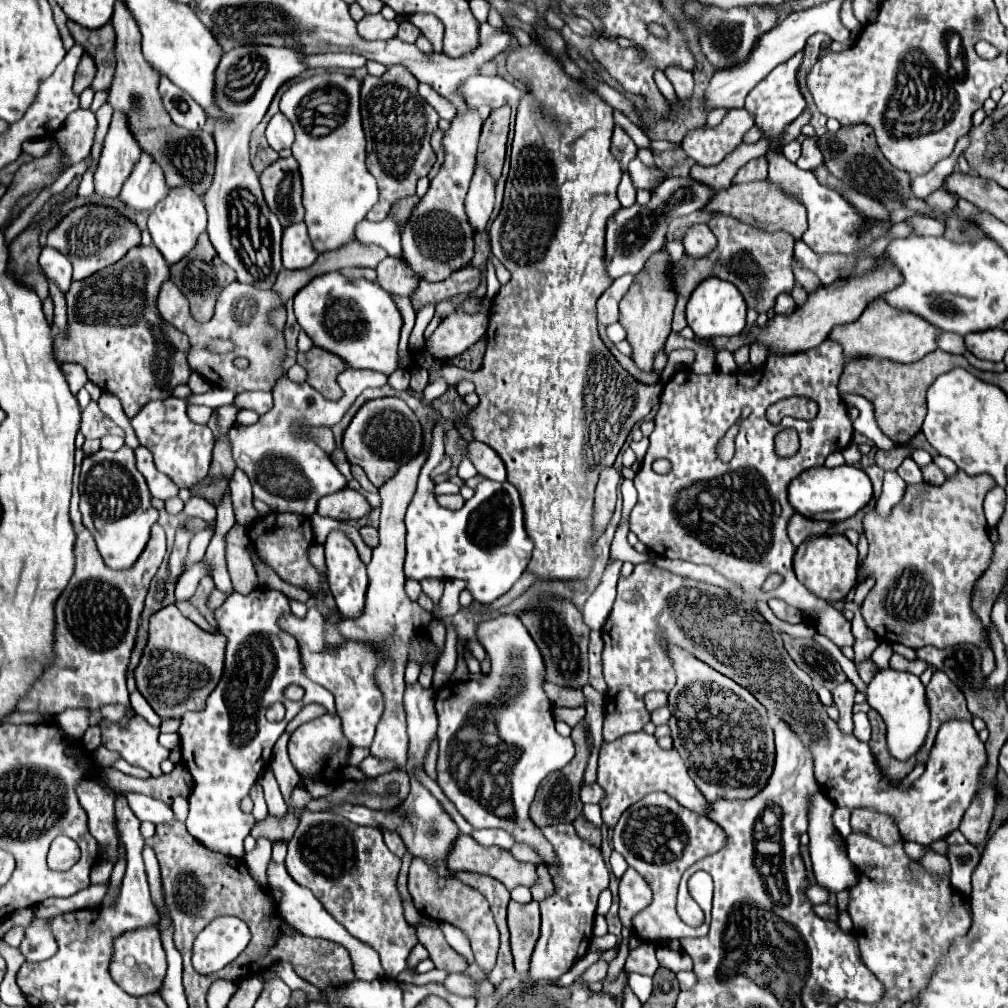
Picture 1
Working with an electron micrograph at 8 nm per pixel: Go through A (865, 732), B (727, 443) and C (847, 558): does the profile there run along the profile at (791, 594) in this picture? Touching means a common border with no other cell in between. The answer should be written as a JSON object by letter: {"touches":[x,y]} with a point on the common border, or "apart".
{"A":"apart","B":{"touches":[734,443]},"C":{"touches":[801,582]}}

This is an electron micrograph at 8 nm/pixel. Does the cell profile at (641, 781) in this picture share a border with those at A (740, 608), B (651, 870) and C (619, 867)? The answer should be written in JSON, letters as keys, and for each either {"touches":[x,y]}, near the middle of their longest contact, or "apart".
{"A":{"touches":[623,735]},"B":{"touches":[669,796]},"C":"apart"}

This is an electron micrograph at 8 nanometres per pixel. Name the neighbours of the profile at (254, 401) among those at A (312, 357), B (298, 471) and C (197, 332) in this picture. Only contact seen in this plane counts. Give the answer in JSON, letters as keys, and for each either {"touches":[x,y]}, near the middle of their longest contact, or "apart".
{"A":"apart","B":{"touches":[271,407]},"C":{"touches":[254,390]}}

